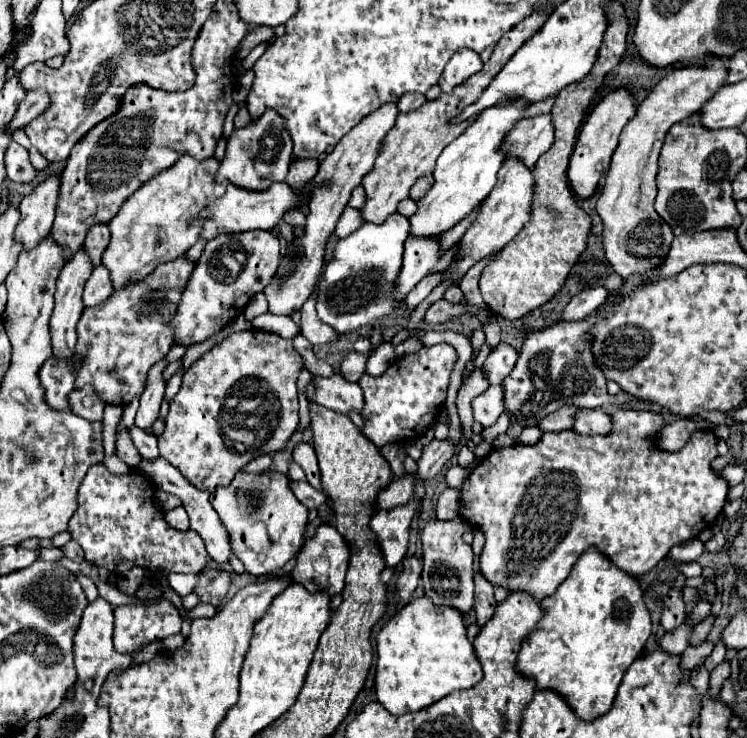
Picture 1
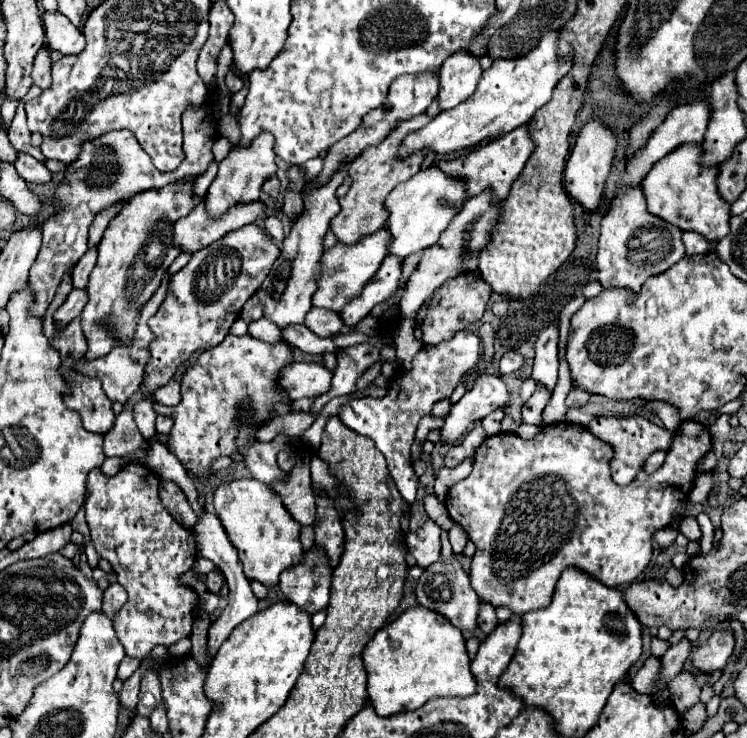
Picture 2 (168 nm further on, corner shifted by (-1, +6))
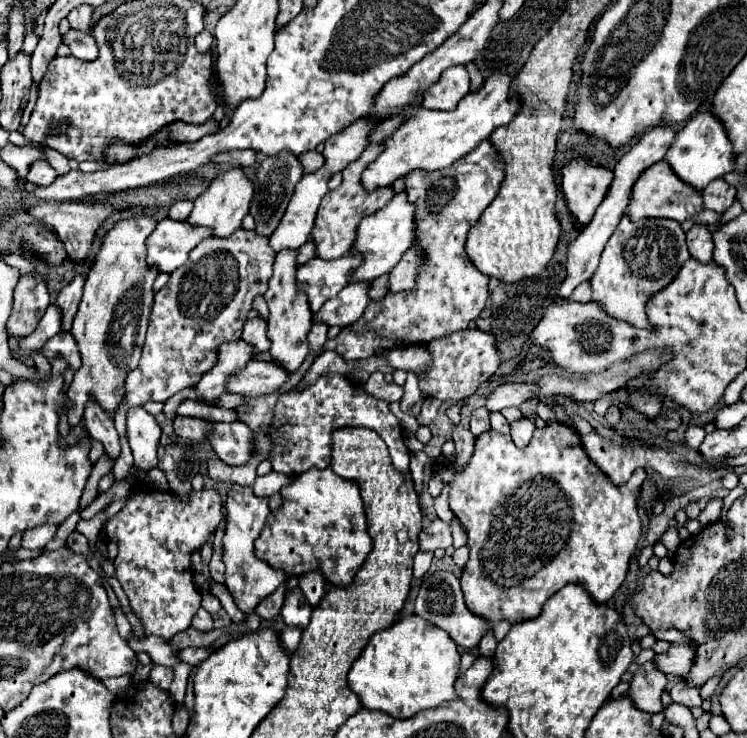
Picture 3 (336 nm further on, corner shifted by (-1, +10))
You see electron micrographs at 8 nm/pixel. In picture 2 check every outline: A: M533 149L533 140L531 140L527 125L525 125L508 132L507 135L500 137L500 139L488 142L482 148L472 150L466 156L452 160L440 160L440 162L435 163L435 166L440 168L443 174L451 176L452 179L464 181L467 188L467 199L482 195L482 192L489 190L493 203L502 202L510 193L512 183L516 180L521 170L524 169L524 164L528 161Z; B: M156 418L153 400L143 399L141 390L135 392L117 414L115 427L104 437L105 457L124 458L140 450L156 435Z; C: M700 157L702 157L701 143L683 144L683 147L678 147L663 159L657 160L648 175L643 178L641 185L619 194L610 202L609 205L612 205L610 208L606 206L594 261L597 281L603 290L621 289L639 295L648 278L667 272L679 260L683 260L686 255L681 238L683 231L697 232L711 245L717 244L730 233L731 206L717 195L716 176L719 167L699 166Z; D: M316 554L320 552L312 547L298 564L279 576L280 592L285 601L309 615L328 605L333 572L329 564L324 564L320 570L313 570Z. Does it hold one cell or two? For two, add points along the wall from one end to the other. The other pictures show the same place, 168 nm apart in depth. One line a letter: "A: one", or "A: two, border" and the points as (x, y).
A: one
B: two, border (143, 399), (132, 408), (132, 418), (136, 429), (146, 443)
C: two, border (641, 184), (646, 209), (683, 230)
D: one

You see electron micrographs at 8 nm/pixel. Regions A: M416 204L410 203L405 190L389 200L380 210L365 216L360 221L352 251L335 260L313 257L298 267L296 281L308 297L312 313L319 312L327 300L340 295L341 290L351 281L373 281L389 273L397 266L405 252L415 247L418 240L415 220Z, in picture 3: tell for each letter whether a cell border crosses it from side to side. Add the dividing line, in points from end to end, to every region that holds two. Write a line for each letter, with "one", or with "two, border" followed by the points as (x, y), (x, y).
A: two, border (352, 251), (357, 251), (363, 257), (363, 261), (351, 272), (351, 280)

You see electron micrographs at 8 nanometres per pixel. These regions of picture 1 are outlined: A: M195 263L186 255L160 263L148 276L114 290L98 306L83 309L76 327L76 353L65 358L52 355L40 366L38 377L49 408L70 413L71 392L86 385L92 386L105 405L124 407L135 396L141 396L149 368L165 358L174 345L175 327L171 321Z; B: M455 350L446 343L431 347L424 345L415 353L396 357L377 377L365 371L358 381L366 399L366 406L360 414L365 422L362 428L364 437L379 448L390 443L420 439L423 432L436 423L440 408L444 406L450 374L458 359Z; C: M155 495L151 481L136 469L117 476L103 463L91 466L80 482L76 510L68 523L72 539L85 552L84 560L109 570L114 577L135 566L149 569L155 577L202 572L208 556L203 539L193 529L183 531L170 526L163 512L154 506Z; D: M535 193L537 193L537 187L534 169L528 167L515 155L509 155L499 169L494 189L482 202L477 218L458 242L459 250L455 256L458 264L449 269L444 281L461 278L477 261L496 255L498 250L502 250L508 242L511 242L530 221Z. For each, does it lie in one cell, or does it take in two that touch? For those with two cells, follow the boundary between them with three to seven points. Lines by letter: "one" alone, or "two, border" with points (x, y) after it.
A: two, border (75, 354), (84, 360), (75, 376), (74, 386), (76, 388)
B: one
C: one
D: one

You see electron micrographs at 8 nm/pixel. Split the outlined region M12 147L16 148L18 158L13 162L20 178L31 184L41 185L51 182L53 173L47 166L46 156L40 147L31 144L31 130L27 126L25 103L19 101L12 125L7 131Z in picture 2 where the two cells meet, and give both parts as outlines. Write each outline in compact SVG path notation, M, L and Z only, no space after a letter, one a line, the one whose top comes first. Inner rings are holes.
M19 101L16 107L16 113L12 125L10 125L7 131L7 135L12 143L12 147L16 148L17 152L28 153L28 155L34 157L39 162L46 163L46 156L42 154L40 147L34 147L31 144L31 130L27 126L27 114L23 101Z
M18 153L18 158L13 162L20 178L31 184L41 185L51 182L53 173L45 163L39 162L28 153Z

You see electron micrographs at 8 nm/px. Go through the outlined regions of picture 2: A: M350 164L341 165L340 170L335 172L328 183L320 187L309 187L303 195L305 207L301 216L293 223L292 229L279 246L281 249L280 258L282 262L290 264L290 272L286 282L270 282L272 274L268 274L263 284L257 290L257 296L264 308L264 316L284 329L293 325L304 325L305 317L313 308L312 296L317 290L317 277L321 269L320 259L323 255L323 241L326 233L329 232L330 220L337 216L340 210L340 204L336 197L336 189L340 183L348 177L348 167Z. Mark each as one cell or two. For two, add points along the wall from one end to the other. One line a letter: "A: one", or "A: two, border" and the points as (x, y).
A: one

